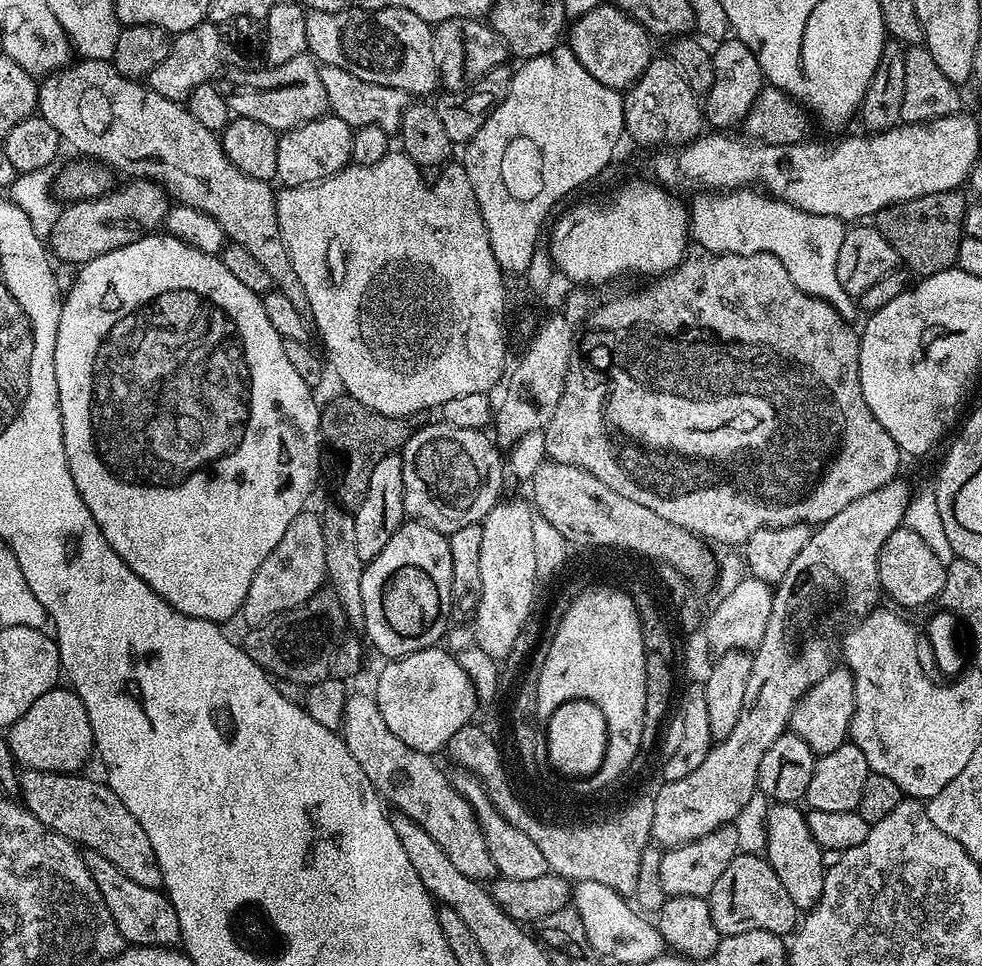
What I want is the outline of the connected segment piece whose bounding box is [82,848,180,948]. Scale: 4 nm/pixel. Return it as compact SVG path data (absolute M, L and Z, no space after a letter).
M84 848L82 855L86 862L86 870L90 870L90 878L94 878L94 886L98 886L102 894L102 902L106 902L106 910L110 910L110 918L114 918L114 926L122 934L122 938L138 948L172 948L180 944L180 927L178 914L161 889L138 886L138 882L126 878L114 862L102 858L94 850Z

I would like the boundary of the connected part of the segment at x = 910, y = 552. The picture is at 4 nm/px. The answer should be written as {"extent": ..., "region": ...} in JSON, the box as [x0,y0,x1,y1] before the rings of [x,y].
{"extent":[878,526,948,609],"region":[[[906,526],[896,528],[894,534],[886,538],[880,551],[878,570],[883,595],[889,596],[894,603],[901,604],[896,605],[901,609],[920,608],[931,600],[933,603],[948,581],[946,565],[936,557],[934,550],[930,550],[930,546],[926,546],[926,542],[922,542],[922,538],[918,538],[918,534],[914,534]]]}

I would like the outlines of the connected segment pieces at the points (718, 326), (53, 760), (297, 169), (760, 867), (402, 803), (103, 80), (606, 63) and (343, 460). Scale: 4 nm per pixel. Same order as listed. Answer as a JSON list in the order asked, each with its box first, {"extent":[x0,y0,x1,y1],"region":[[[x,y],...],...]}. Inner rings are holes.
[{"extent":[543,251,902,546],"region":[[[701,251],[696,255],[700,256],[689,255],[681,260],[678,267],[657,279],[660,281],[650,288],[644,288],[641,292],[632,292],[629,296],[620,296],[617,300],[608,300],[601,308],[599,305],[589,315],[586,327],[578,340],[578,359],[569,364],[568,373],[564,379],[562,398],[558,402],[547,428],[543,429],[546,450],[548,451],[547,459],[562,462],[566,466],[578,466],[586,469],[590,474],[594,474],[594,478],[598,478],[598,482],[606,482],[606,486],[610,486],[610,490],[618,490],[618,494],[622,494],[622,498],[631,498],[633,502],[646,506],[646,510],[654,510],[654,514],[662,514],[662,518],[666,518],[666,522],[674,522],[674,526],[682,526],[682,530],[690,530],[694,535],[702,536],[709,542],[717,540],[720,544],[736,544],[736,546],[743,545],[744,541],[750,538],[750,534],[754,534],[754,530],[759,528],[781,528],[782,526],[794,526],[795,524],[822,525],[830,518],[834,518],[834,514],[838,514],[838,510],[846,510],[846,506],[850,506],[850,502],[862,498],[862,494],[870,494],[874,490],[886,486],[890,481],[897,479],[899,472],[896,471],[899,470],[900,459],[902,459],[901,450],[894,442],[894,438],[890,438],[890,434],[886,434],[882,422],[878,422],[878,418],[874,418],[870,406],[866,406],[866,398],[862,398],[860,337],[857,329],[852,329],[848,325],[851,323],[845,317],[838,315],[834,310],[834,306],[830,306],[824,300],[819,300],[817,296],[811,296],[800,290],[790,278],[786,266],[774,254],[769,252],[726,254],[725,252]]]},{"extent":[6,686,94,774],"region":[[[57,686],[42,694],[42,698],[38,698],[38,702],[34,702],[34,706],[7,729],[6,739],[17,765],[43,772],[76,774],[94,756],[92,727],[86,706],[80,701],[80,695],[68,686]]]},{"extent":[276,114,353,188],"region":[[[331,114],[319,116],[288,132],[279,133],[276,180],[285,188],[313,184],[349,167],[352,159],[353,128]]]},{"extent":[706,854,798,937],"region":[[[738,854],[730,862],[730,866],[726,866],[722,878],[714,882],[714,890],[706,898],[711,917],[714,918],[714,926],[721,936],[746,934],[746,930],[770,930],[787,937],[797,927],[798,909],[794,902],[790,902],[786,886],[782,886],[778,874],[774,874],[763,855],[744,855]]]},{"extent":[342,695,497,882],"region":[[[349,695],[347,702],[344,703],[342,735],[350,754],[354,754],[358,766],[362,766],[362,774],[366,774],[366,778],[370,778],[370,782],[381,797],[389,805],[392,803],[396,807],[397,813],[418,822],[418,826],[422,826],[422,830],[426,830],[426,834],[430,834],[430,838],[434,838],[434,842],[438,842],[438,846],[442,846],[446,858],[450,858],[450,862],[454,862],[457,870],[460,870],[466,878],[481,882],[491,881],[497,875],[494,858],[490,858],[490,850],[486,846],[486,838],[482,834],[480,823],[476,821],[474,810],[466,802],[464,795],[457,790],[450,776],[447,776],[432,761],[435,759],[429,753],[414,750],[414,746],[406,746],[406,742],[402,742],[402,738],[398,738],[398,734],[390,731],[390,726],[386,726],[386,718],[382,718],[382,710],[378,710],[375,695]]]},{"extent":[36,58,307,309],"region":[[[80,58],[58,72],[49,72],[39,81],[36,106],[38,114],[46,118],[54,130],[58,130],[61,141],[80,152],[76,154],[99,162],[117,173],[129,172],[127,175],[132,178],[157,181],[173,201],[197,208],[214,218],[231,243],[250,250],[251,256],[266,269],[266,274],[270,274],[279,292],[286,294],[294,306],[307,309],[306,290],[302,290],[302,282],[298,282],[298,274],[294,274],[288,248],[278,230],[277,193],[274,188],[272,192],[273,185],[266,180],[250,178],[250,174],[242,174],[242,170],[238,170],[238,166],[226,158],[219,135],[206,130],[206,126],[202,126],[202,122],[198,122],[198,118],[194,118],[194,114],[190,114],[181,101],[162,98],[162,94],[149,88],[147,83],[120,76],[109,61]]]},{"extent":[566,2,654,90],"region":[[[604,2],[589,12],[584,12],[576,21],[571,21],[566,32],[566,44],[571,48],[574,58],[602,82],[617,90],[631,88],[636,79],[646,70],[654,58],[652,52],[653,37],[634,18],[618,10],[610,2]]]},{"extent":[320,394,410,510],"region":[[[339,394],[320,410],[320,439],[336,451],[336,460],[340,463],[340,477],[336,480],[336,496],[339,507],[355,510],[362,506],[362,498],[366,498],[366,489],[370,487],[370,474],[374,474],[374,466],[382,462],[382,458],[395,456],[404,447],[410,435],[404,429],[403,419],[378,414],[362,402],[347,394]]]}]

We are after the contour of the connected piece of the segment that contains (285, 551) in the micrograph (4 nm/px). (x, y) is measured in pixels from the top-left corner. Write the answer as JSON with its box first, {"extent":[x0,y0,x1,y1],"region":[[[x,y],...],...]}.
{"extent":[242,510,326,625],"region":[[[305,510],[290,522],[286,534],[282,534],[282,542],[270,550],[270,558],[258,566],[258,574],[254,574],[254,582],[250,582],[250,590],[246,590],[246,598],[242,609],[245,625],[262,624],[273,616],[299,608],[307,602],[315,592],[325,587],[326,546],[322,543],[322,526],[320,516]]]}

